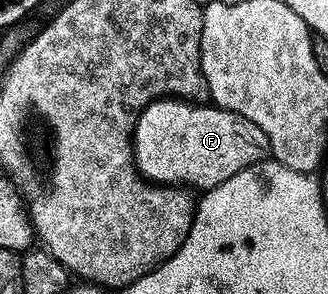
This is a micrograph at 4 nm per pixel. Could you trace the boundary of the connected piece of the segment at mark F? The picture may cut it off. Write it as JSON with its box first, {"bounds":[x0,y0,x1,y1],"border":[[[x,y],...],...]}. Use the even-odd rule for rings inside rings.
{"bounds":[134,99,270,191],"border":[[[159,99],[147,105],[142,113],[138,116],[138,121],[134,125],[134,164],[141,176],[145,180],[156,185],[177,185],[179,187],[189,187],[194,191],[205,191],[214,189],[220,183],[224,183],[224,179],[232,179],[232,175],[236,175],[240,171],[244,171],[248,167],[258,165],[261,161],[270,157],[270,140],[264,131],[260,131],[260,127],[256,127],[256,123],[252,123],[248,119],[244,119],[240,115],[236,115],[227,109],[219,109],[213,103],[191,103],[188,101],[180,101],[177,99]]]}

